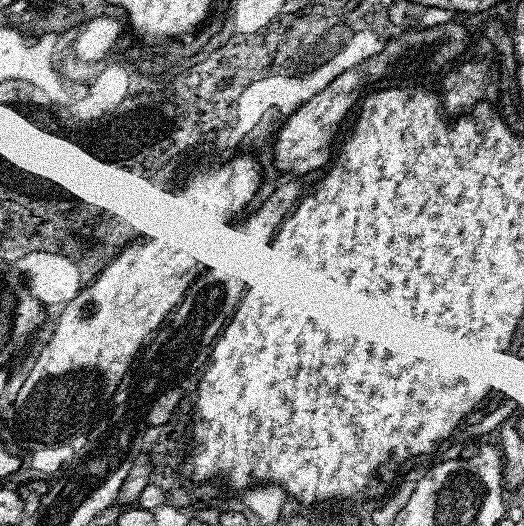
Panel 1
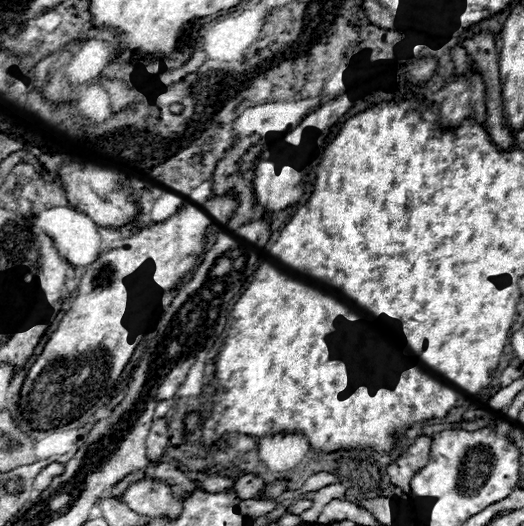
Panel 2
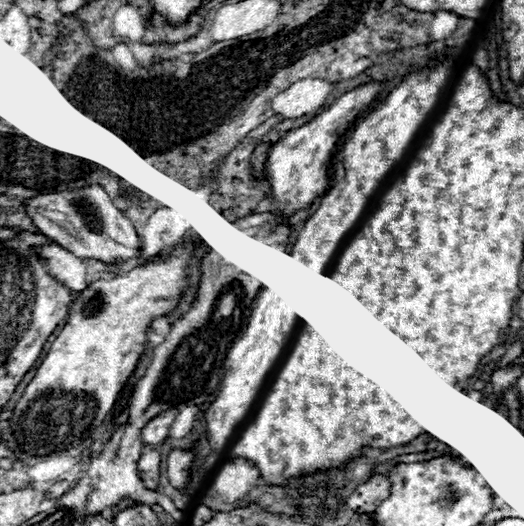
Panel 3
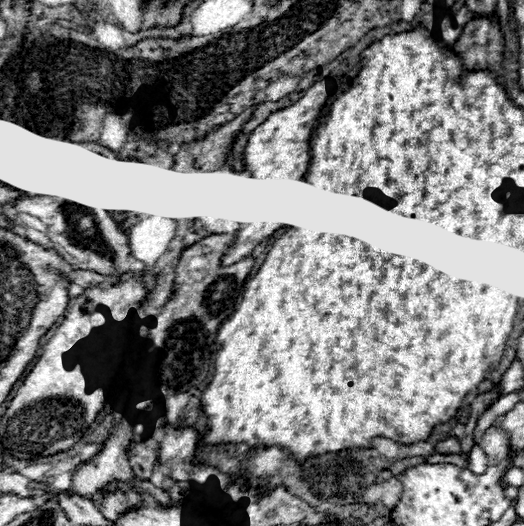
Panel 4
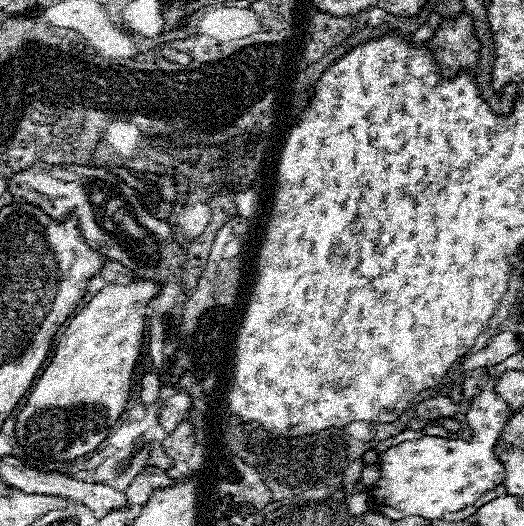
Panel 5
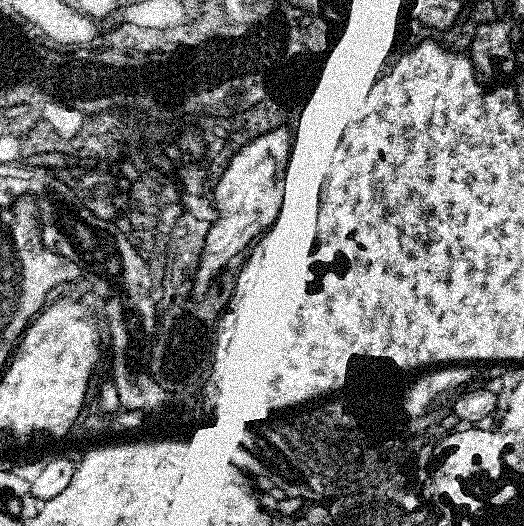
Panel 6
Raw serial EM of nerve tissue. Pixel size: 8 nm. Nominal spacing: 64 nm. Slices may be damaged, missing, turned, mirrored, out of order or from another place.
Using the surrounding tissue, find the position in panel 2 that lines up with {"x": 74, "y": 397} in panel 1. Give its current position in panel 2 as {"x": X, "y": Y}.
{"x": 88, "y": 372}

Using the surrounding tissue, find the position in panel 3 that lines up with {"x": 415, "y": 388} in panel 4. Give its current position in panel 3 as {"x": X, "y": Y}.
{"x": 424, "y": 349}

